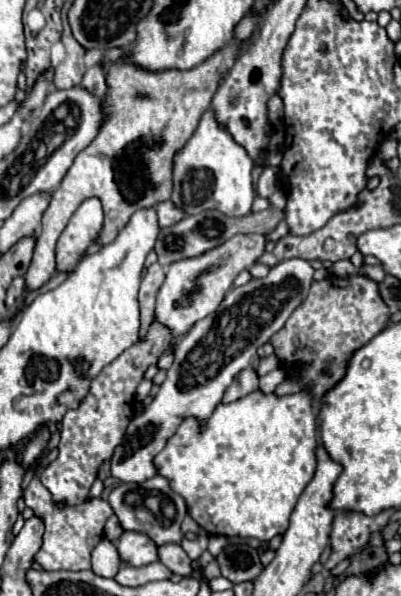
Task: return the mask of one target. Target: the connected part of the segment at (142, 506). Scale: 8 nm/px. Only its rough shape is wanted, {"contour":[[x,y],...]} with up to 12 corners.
{"contour":[[156,475],[108,501],[124,529],[180,543],[186,501]]}

